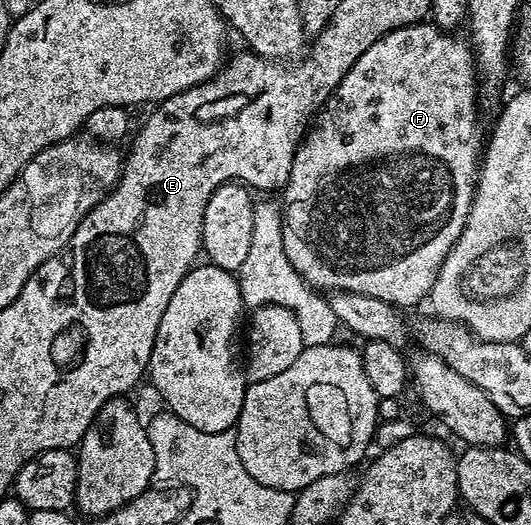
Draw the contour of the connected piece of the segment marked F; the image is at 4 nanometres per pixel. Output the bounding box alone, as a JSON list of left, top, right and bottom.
[281,23,479,307]

